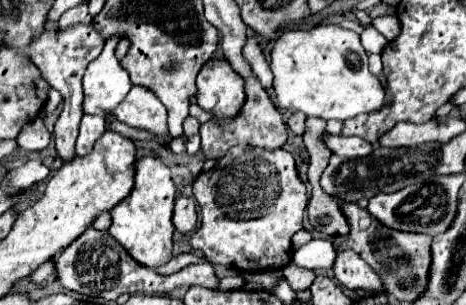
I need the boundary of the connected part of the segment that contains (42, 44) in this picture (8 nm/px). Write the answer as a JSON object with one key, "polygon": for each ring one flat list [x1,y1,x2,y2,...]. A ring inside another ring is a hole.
{"polygon":[[71,24,67,28,45,28,43,34,35,40,31,40,31,44,23,50,25,56,29,56,33,60,33,64,41,70,41,74,45,76,45,80,63,94,63,112,59,116,59,120,55,122,55,148,57,148,57,156,63,162,73,160,75,154,75,140,79,134,79,122,83,116,81,110,81,100,83,100,83,88,81,88,81,78,85,74,85,68,89,66,89,62,93,62,101,50,105,46,103,36,93,28,93,24]]}

